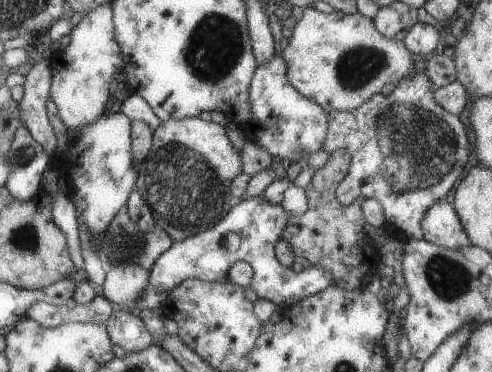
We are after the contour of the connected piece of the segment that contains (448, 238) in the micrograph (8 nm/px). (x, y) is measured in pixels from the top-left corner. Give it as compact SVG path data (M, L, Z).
M441 199L432 204L421 219L422 238L444 249L457 250L471 246L451 203Z

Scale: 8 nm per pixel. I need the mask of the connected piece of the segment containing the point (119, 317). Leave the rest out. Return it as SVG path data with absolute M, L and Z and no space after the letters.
M115 310L104 322L109 340L127 353L136 353L147 348L153 339L138 316L128 311Z

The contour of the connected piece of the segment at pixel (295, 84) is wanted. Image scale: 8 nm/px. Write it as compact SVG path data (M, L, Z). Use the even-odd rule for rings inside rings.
M312 5L303 7L301 17L296 20L296 23L292 26L291 36L288 38L288 43L281 51L282 59L286 64L286 77L290 82L290 85L297 90L303 97L308 98L310 101L318 104L327 114L333 111L350 111L358 106L361 106L366 100L369 100L374 94L380 93L381 88L385 84L396 84L405 75L408 75L413 70L414 56L409 52L409 49L404 45L403 41L396 41L395 39L385 38L382 34L377 32L377 29L373 26L372 19L364 17L361 13L353 13L346 15L332 11L329 14L317 11Z

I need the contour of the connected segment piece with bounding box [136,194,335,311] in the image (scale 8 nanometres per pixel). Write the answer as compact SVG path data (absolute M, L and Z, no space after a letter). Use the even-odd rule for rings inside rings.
M262 194L239 200L221 220L211 228L180 241L172 241L169 248L151 263L148 282L136 302L136 308L155 310L165 302L169 291L185 279L221 281L237 261L252 266L252 290L258 298L270 300L280 311L286 310L302 298L335 285L332 276L317 265L295 273L284 267L274 255L274 244L285 228L288 212L279 203L271 204Z

